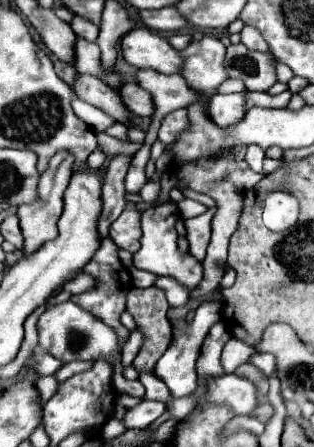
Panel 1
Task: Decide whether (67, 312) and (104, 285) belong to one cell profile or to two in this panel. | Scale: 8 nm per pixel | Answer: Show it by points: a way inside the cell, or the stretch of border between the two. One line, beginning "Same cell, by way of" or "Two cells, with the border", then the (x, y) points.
Two cells, with the border (71, 299), (71, 302), (90, 312), (95, 318), (98, 318), (115, 331), (120, 351)

